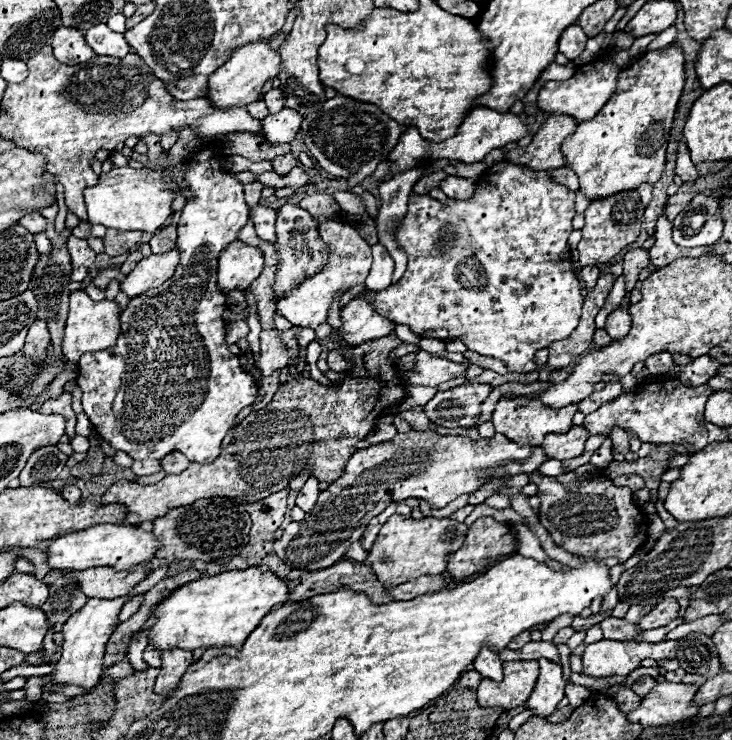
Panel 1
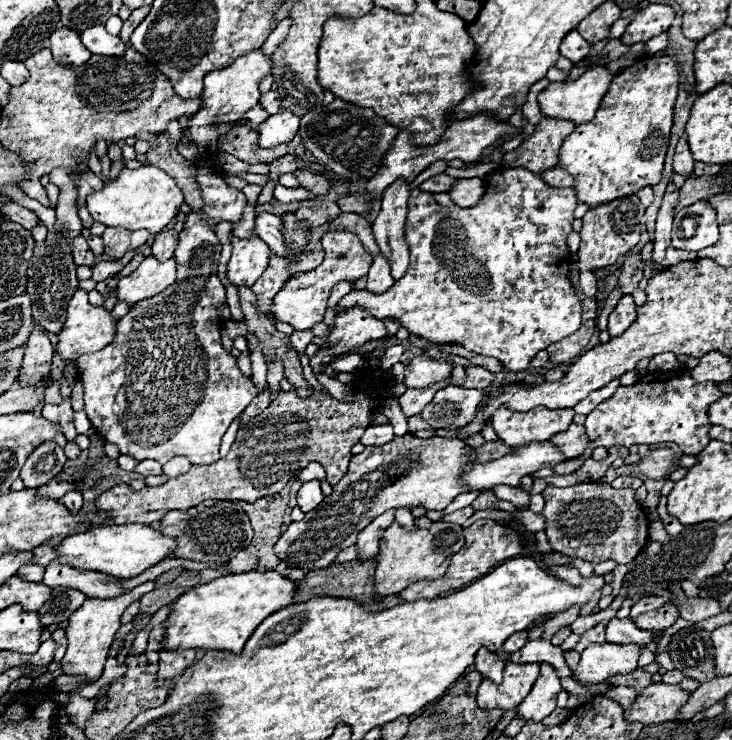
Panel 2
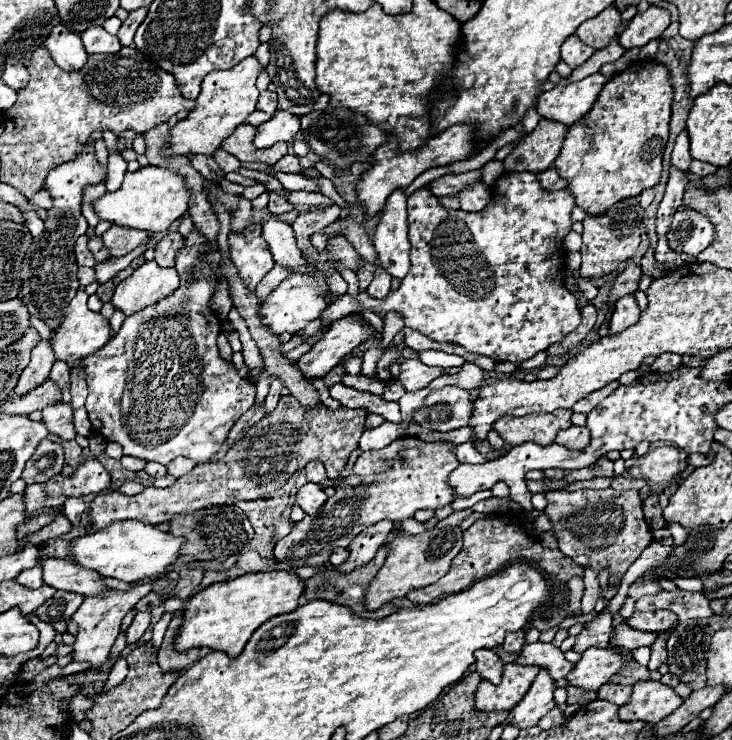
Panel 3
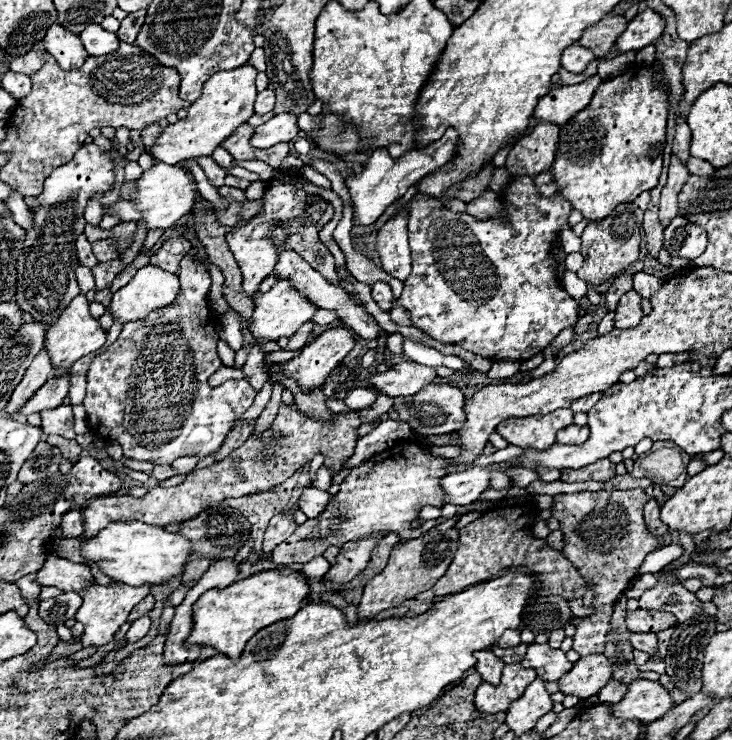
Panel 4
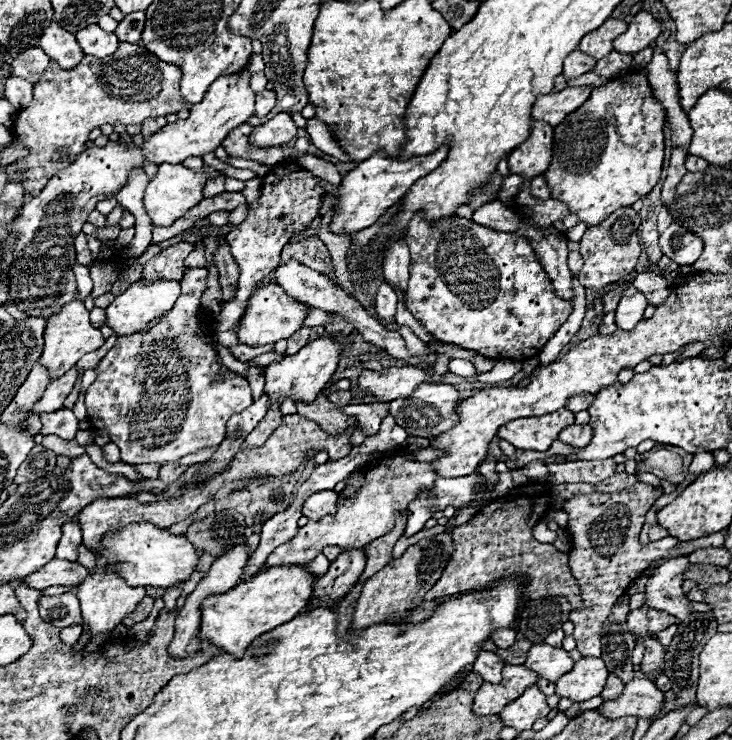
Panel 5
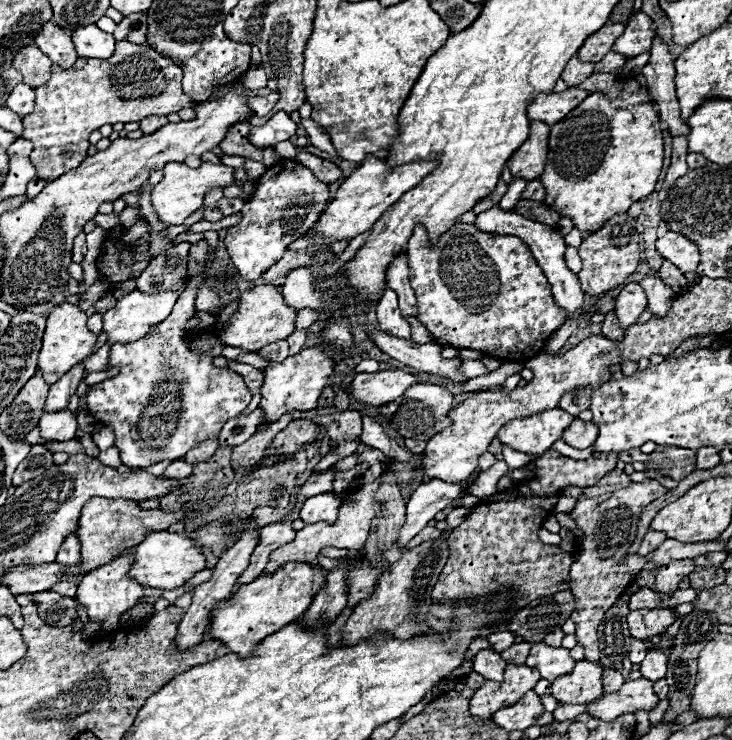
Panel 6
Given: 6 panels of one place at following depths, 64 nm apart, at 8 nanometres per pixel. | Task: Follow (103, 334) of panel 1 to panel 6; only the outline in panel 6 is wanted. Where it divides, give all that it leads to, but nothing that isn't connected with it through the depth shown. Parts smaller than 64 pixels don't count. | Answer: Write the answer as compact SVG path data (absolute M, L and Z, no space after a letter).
M64 302L50 312L40 358L38 358L38 368L44 374L44 380L48 384L54 384L56 380L60 380L64 372L68 372L72 366L80 364L84 358L88 358L92 354L92 348L98 342L98 334L92 334L88 330L86 322L88 322L88 314L84 310L80 310L78 304Z

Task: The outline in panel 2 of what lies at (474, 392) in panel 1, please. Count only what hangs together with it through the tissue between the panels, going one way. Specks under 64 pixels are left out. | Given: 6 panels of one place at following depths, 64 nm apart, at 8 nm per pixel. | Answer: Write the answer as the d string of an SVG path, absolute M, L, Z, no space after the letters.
M446 386L436 392L432 402L422 410L422 418L432 428L458 430L476 418L478 406L488 392L478 388Z

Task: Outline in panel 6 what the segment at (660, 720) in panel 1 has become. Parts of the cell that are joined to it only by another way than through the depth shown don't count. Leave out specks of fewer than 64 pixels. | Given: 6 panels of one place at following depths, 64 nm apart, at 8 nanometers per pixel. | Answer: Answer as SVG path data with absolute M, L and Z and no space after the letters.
M646 678L628 680L614 694L600 696L594 704L588 706L588 714L600 720L616 720L624 714L636 714L638 710L650 712L658 704L658 694L652 690L652 682Z

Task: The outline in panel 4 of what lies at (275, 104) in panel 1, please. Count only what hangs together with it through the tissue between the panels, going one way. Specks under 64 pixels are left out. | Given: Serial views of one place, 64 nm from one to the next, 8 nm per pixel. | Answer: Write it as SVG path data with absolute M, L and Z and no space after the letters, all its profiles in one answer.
M272 90L258 92L258 98L256 98L256 114L272 112L274 110L274 102L276 102L276 96L274 96Z

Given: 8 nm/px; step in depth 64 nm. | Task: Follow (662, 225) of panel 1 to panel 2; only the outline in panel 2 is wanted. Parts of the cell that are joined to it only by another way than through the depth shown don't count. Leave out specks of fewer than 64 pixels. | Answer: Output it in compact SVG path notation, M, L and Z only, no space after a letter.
M670 182L662 200L660 214L656 218L656 238L654 238L654 250L652 250L652 260L664 268L678 264L682 260L696 258L696 252L676 250L670 242L670 220L672 220L672 206L676 206L676 200L678 200L678 188L674 186L674 182Z

